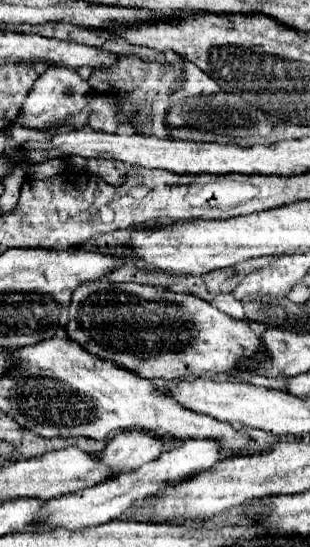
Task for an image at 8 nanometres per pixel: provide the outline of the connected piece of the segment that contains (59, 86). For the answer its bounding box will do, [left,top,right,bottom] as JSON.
[19,66,91,130]

